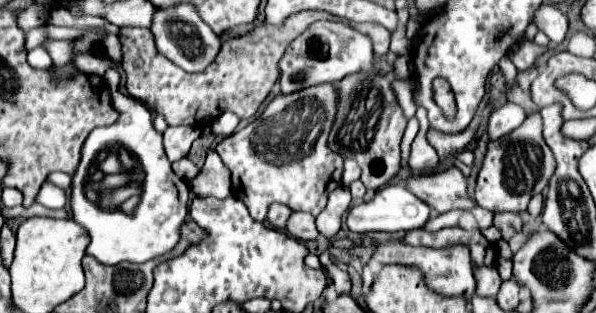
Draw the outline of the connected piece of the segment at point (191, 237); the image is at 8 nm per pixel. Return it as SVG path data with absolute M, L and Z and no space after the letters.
M186 221L186 223L182 223L182 235L180 235L178 245L176 245L168 255L174 257L174 255L184 253L184 249L186 249L188 245L192 245L192 243L196 243L196 241L200 241L200 239L202 239L202 229L196 227L194 221Z

